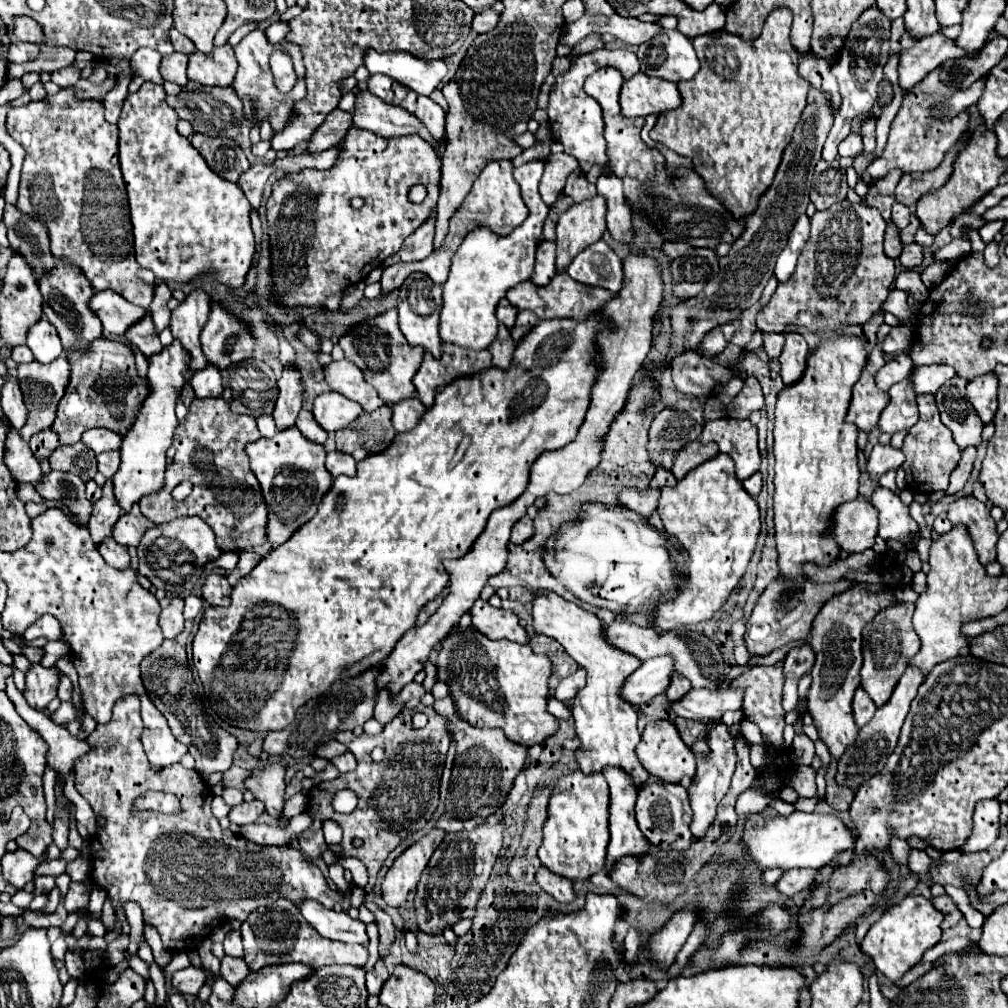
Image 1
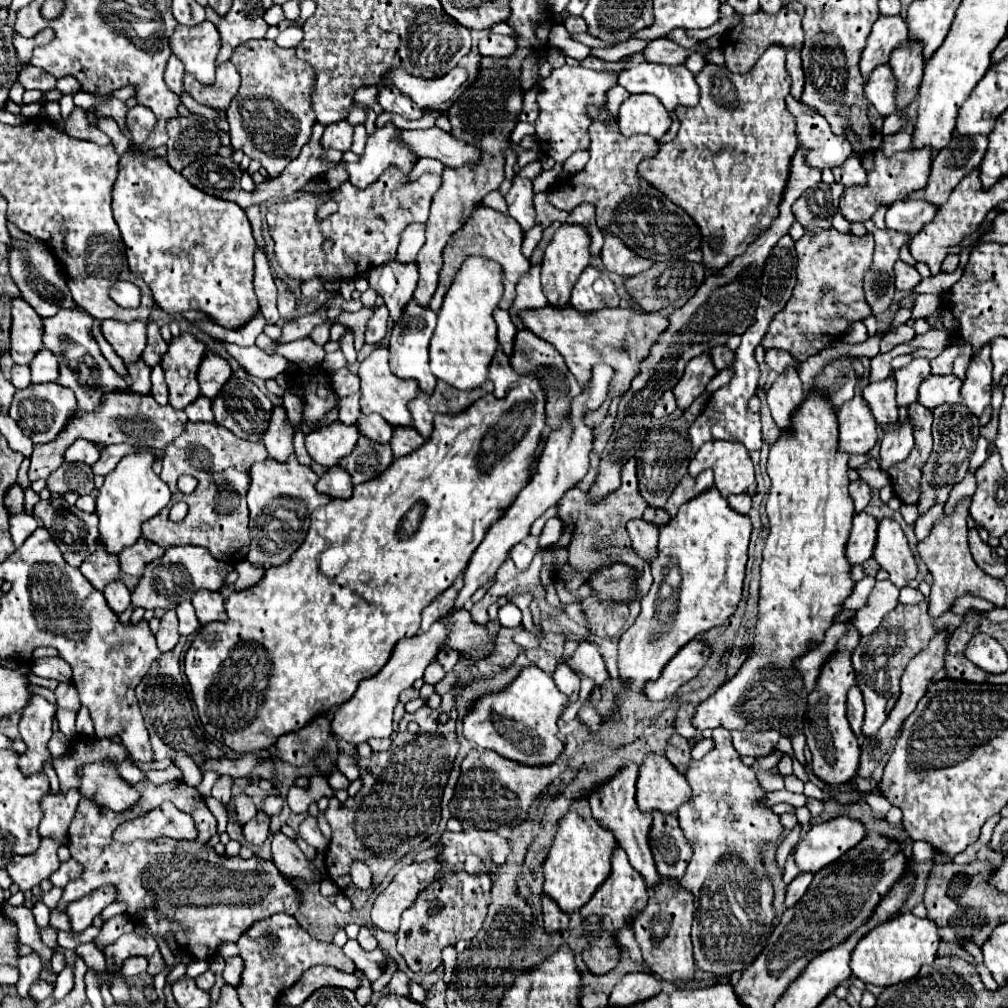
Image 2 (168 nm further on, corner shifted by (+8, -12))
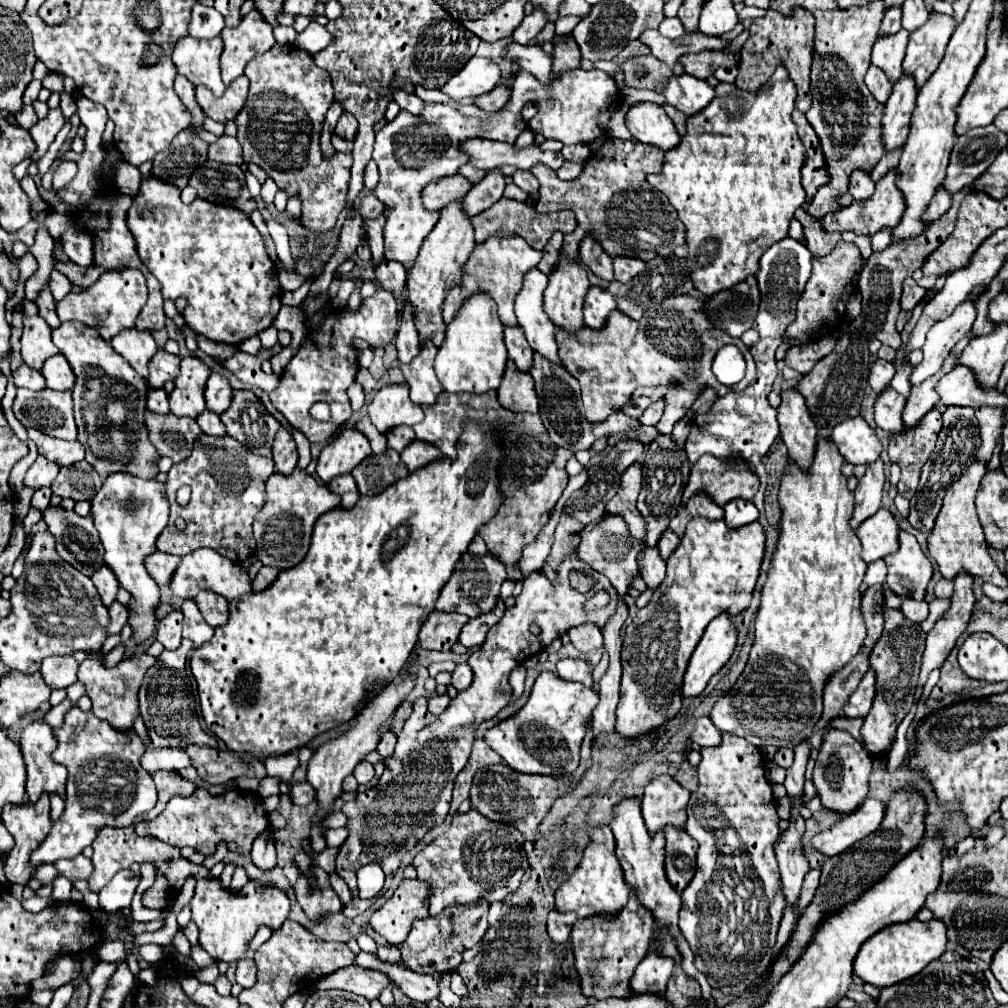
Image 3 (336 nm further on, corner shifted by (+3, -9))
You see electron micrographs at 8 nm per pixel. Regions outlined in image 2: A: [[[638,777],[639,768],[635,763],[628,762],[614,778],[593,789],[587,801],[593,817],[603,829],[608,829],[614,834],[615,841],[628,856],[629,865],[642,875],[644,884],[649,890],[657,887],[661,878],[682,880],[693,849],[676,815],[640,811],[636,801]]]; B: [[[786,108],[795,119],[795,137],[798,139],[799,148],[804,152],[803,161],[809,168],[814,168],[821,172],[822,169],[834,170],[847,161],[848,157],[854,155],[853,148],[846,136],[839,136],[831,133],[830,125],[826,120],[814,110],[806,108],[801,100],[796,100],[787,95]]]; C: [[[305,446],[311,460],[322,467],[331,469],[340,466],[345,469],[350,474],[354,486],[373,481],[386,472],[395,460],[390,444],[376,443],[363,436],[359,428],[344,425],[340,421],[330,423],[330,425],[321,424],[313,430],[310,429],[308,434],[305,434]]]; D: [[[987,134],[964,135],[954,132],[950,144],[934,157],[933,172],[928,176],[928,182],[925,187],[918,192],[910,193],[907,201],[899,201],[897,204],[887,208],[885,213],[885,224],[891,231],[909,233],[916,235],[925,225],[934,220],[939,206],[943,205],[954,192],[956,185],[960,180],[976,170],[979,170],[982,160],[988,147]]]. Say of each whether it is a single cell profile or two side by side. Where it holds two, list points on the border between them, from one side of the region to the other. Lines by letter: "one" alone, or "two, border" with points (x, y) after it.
A: two, border (653, 814), (648, 833), (648, 842), (655, 869), (661, 877)
B: one
C: two, border (362, 435), (358, 438), (353, 451), (339, 465)
D: two, border (909, 198), (928, 200), (939, 205)

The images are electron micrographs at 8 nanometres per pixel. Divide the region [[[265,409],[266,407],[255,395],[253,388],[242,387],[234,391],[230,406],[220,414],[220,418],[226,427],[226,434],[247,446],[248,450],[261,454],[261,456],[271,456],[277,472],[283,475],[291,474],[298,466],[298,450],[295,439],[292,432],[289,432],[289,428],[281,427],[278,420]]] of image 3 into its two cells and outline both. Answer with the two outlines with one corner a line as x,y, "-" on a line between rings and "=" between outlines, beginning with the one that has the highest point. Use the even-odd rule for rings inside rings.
253,388
237,389
230,406
220,414
226,434
261,456
272,455
273,439
282,426
269,414
=
280,427
272,445
272,460
275,470
283,475
293,473
298,466
298,450
289,428

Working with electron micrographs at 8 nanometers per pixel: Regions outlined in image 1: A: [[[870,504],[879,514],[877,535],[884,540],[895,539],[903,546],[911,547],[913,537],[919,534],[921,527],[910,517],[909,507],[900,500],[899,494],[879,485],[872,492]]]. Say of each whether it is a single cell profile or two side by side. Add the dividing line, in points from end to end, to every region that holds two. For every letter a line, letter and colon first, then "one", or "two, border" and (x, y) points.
A: one

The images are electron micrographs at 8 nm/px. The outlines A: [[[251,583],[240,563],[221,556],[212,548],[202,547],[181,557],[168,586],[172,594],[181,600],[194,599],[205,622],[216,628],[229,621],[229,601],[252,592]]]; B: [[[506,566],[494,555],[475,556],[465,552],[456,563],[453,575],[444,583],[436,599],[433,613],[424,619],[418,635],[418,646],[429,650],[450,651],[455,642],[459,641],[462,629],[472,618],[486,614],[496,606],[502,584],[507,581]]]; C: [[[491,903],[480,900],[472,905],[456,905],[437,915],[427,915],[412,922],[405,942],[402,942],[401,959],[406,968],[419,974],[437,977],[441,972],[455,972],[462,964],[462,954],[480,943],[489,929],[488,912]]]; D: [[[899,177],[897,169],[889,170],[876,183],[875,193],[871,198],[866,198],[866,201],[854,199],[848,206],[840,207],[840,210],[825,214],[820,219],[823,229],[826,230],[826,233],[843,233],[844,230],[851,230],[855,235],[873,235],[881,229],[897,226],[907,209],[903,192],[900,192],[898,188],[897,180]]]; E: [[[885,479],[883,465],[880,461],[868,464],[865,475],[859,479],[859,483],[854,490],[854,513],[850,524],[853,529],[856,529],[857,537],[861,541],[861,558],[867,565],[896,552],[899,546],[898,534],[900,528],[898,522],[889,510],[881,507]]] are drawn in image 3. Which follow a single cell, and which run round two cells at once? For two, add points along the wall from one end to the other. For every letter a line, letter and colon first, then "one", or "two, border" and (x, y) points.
A: two, border (194, 599), (194, 596), (200, 590), (210, 590), (229, 600)
B: two, border (434, 611), (457, 611), (470, 618)
C: one
D: one
E: two, border (881, 508), (877, 509), (855, 528)

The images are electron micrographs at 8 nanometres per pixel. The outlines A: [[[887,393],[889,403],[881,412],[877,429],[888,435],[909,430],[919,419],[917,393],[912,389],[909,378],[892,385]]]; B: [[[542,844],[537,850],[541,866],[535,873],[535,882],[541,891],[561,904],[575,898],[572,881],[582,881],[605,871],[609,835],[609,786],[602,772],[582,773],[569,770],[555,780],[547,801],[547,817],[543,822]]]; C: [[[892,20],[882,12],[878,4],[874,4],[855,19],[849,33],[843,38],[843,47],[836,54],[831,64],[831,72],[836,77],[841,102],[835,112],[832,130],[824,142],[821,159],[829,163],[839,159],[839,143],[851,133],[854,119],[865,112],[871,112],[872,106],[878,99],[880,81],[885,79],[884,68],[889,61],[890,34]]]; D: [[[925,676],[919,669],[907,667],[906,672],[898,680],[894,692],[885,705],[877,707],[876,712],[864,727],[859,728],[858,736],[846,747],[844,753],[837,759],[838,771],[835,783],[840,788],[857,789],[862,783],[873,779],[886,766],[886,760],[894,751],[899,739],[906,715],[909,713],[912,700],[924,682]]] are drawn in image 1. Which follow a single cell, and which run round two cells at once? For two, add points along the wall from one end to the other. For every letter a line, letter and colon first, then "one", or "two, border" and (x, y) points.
A: one
B: two, border (541, 865), (543, 864), (551, 871), (561, 876), (567, 876), (572, 880)
C: one
D: one

